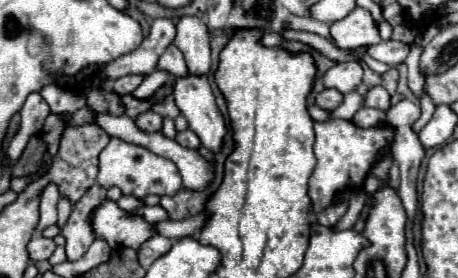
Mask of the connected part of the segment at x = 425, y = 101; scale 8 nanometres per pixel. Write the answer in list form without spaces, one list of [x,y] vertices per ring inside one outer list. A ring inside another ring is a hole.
[[[424,88],[424,94],[420,96],[420,106],[422,106],[422,116],[420,116],[420,120],[414,124],[414,130],[422,130],[426,124],[428,124],[428,120],[432,118],[432,112],[434,112],[434,104],[432,104],[432,98],[428,96],[428,92],[426,92],[426,88]]]

